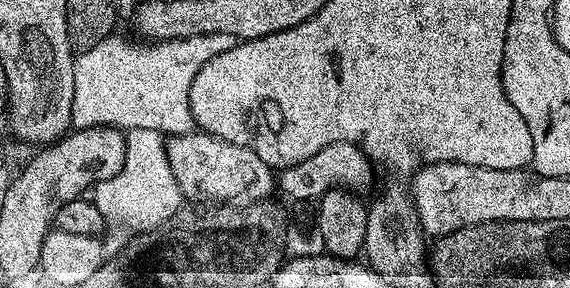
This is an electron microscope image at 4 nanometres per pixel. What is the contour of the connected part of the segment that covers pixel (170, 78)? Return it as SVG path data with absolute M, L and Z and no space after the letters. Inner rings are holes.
M226 33L222 39L206 41L171 41L140 43L134 45L119 35L107 37L90 49L79 52L74 59L74 101L71 104L72 126L75 130L111 127L124 131L134 128L156 130L163 135L182 135L182 129L194 127L189 109L189 89L194 75L214 55L229 50L236 41L228 41Z

